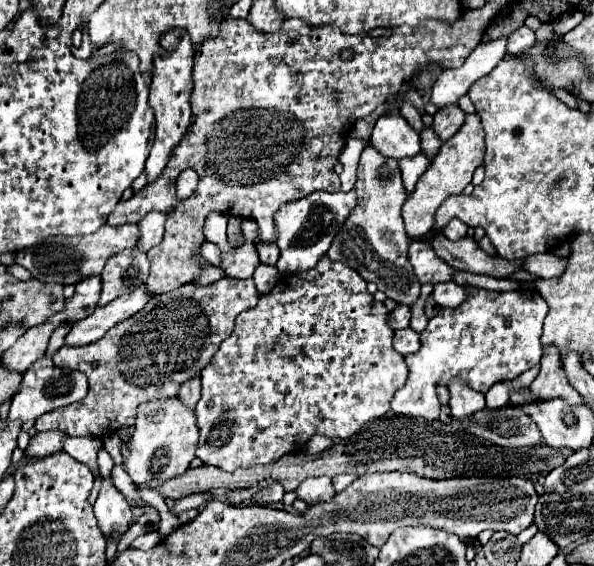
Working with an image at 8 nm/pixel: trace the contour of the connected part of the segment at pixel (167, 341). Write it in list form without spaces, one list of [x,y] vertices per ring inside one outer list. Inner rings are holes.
[[[222,278],[208,286],[198,284],[182,284],[180,288],[156,294],[150,298],[150,302],[134,314],[134,318],[128,318],[126,322],[120,322],[114,326],[114,330],[108,330],[106,338],[100,338],[98,342],[82,348],[66,348],[62,346],[54,354],[54,364],[58,368],[70,368],[84,372],[88,376],[88,394],[82,402],[76,402],[74,406],[66,406],[62,410],[52,410],[50,414],[42,414],[42,418],[36,420],[34,428],[36,432],[46,430],[58,430],[68,436],[94,436],[94,438],[106,438],[112,436],[120,428],[134,426],[134,412],[142,400],[154,398],[154,396],[176,396],[182,382],[186,378],[194,378],[194,374],[200,374],[202,368],[212,360],[216,350],[220,348],[222,340],[228,338],[234,330],[234,318],[252,306],[256,306],[259,300],[259,292],[252,278],[246,280],[234,280],[234,278]],[[92,362],[98,366],[92,368]]]

